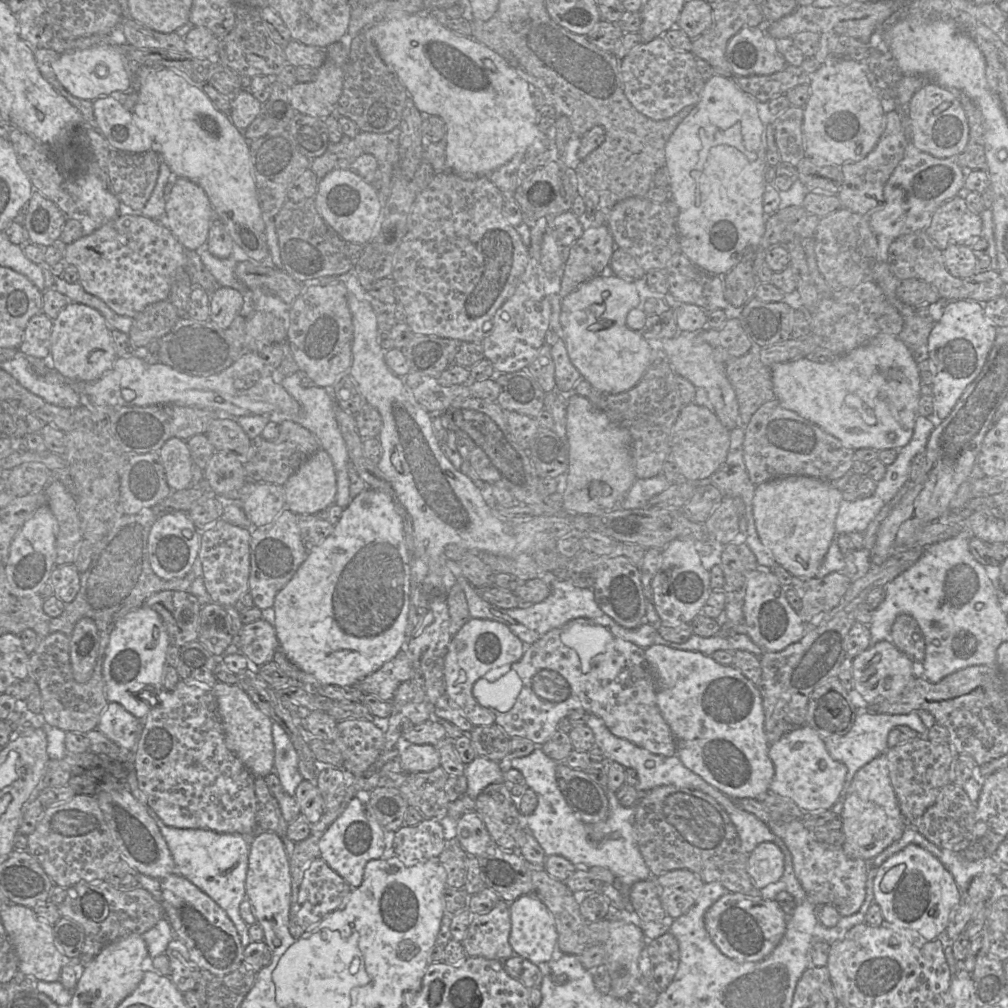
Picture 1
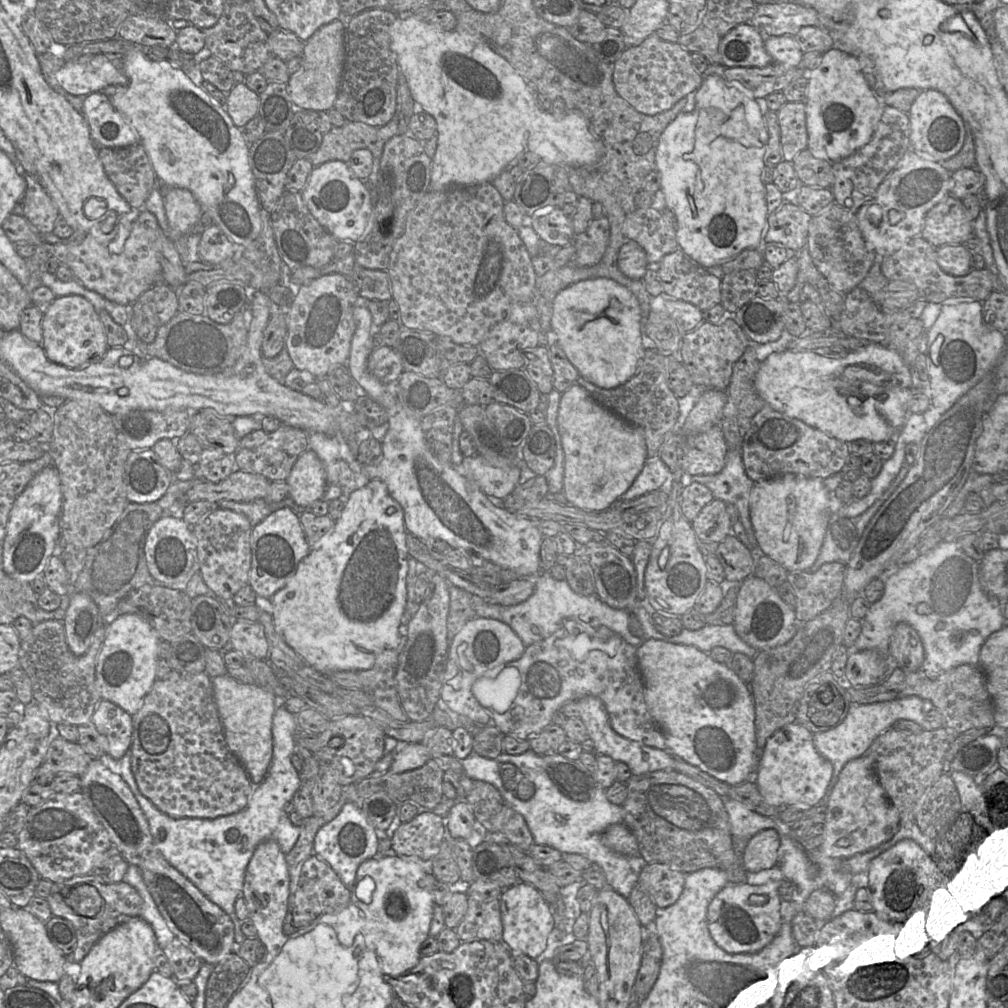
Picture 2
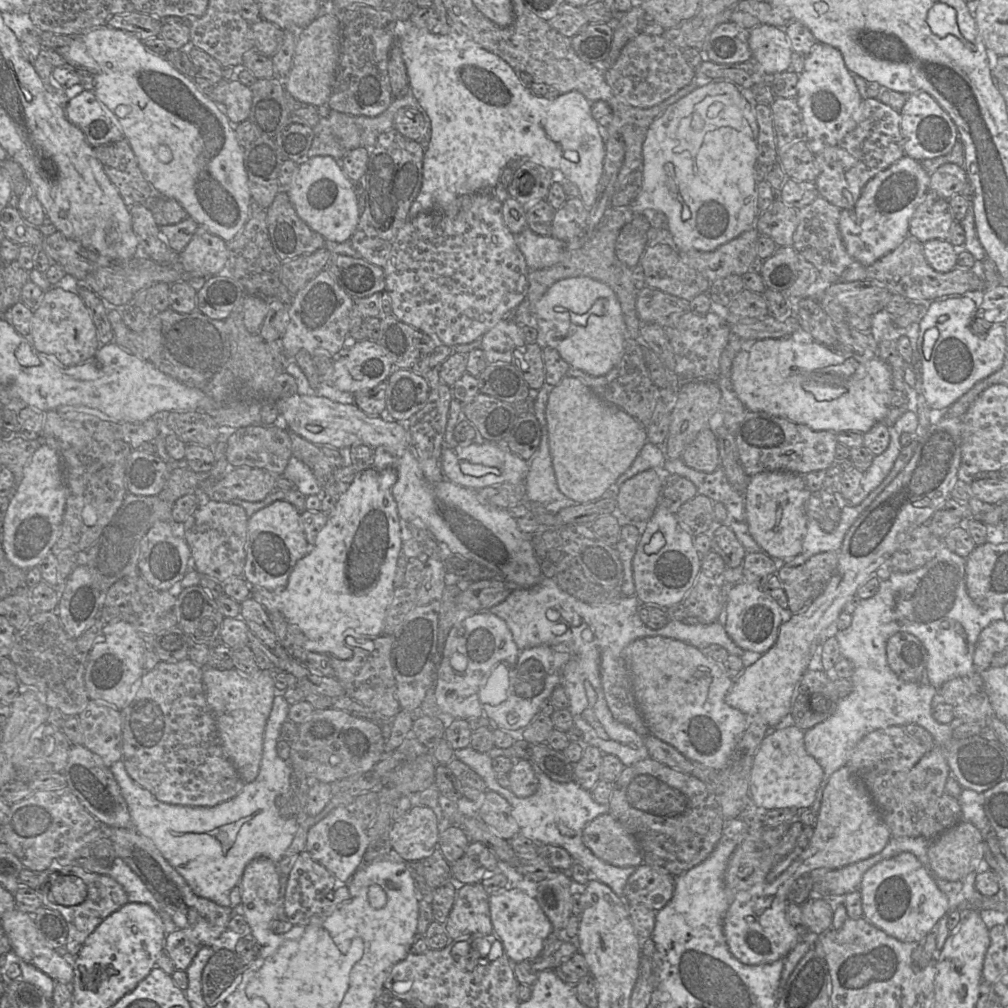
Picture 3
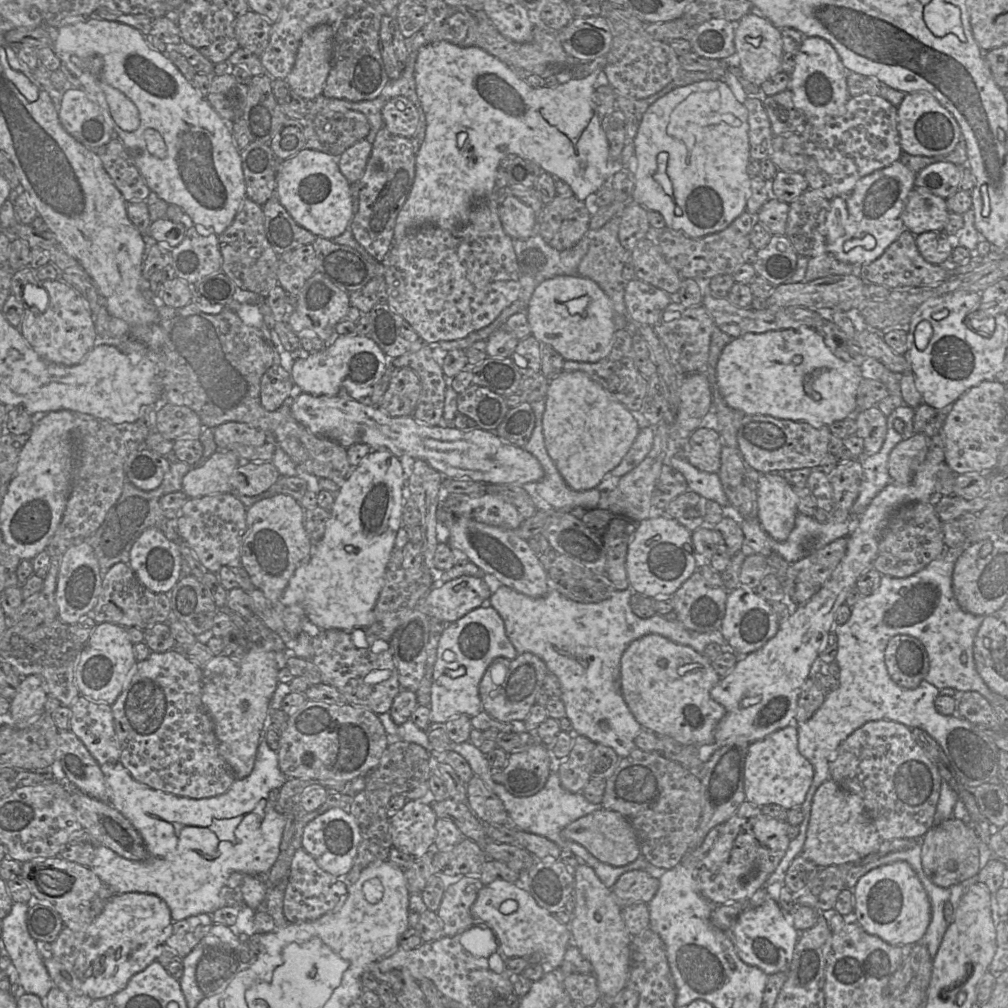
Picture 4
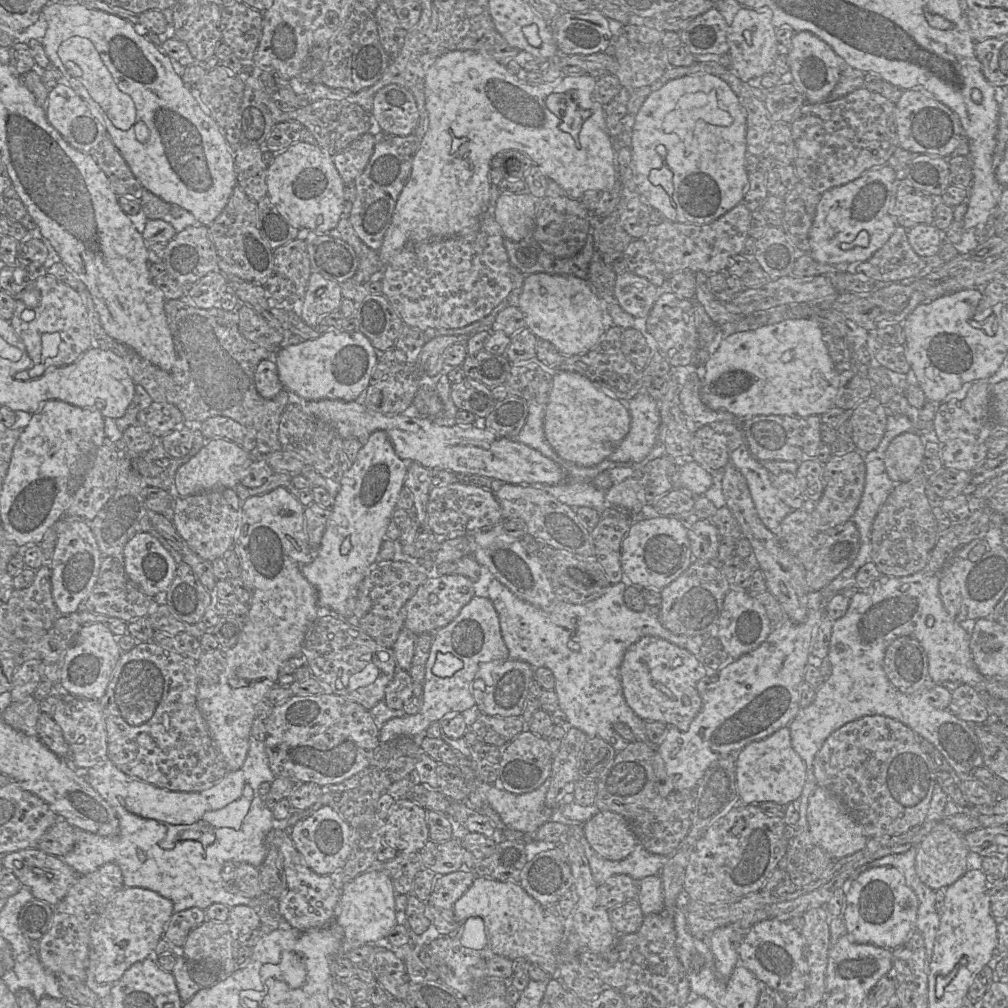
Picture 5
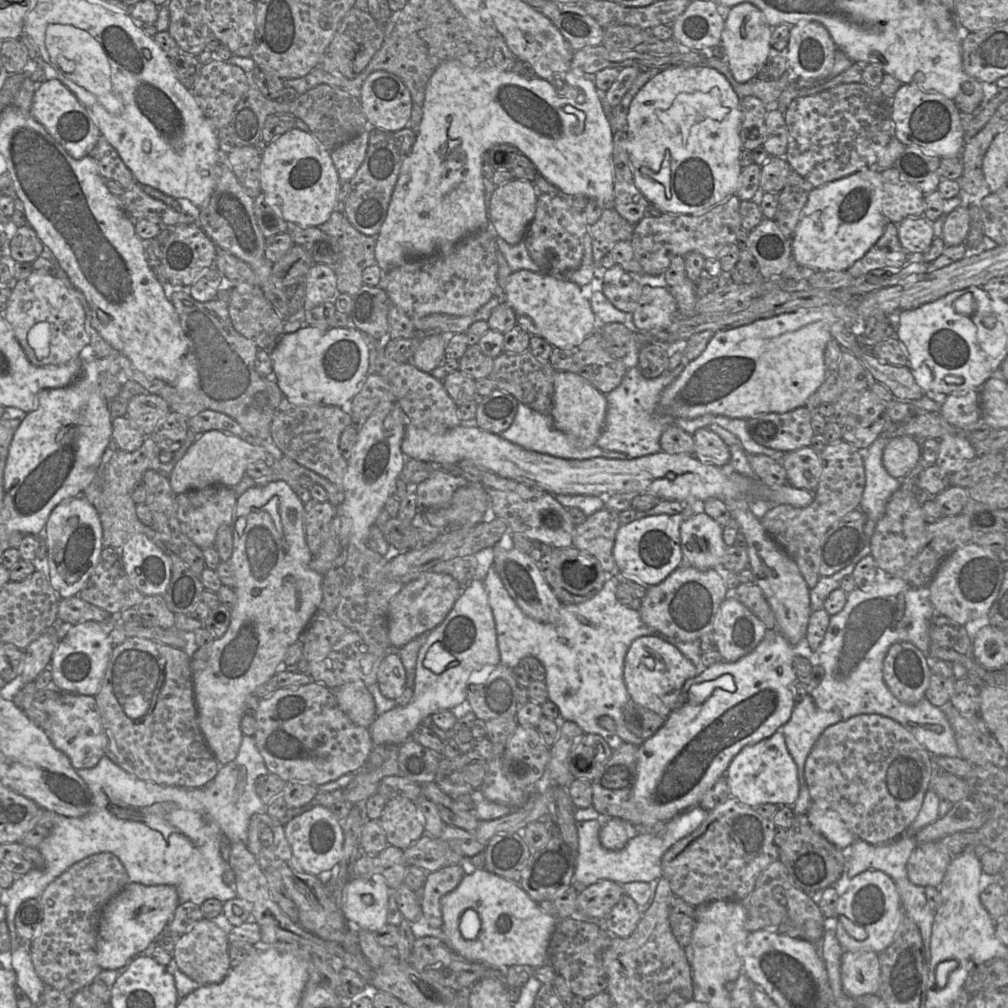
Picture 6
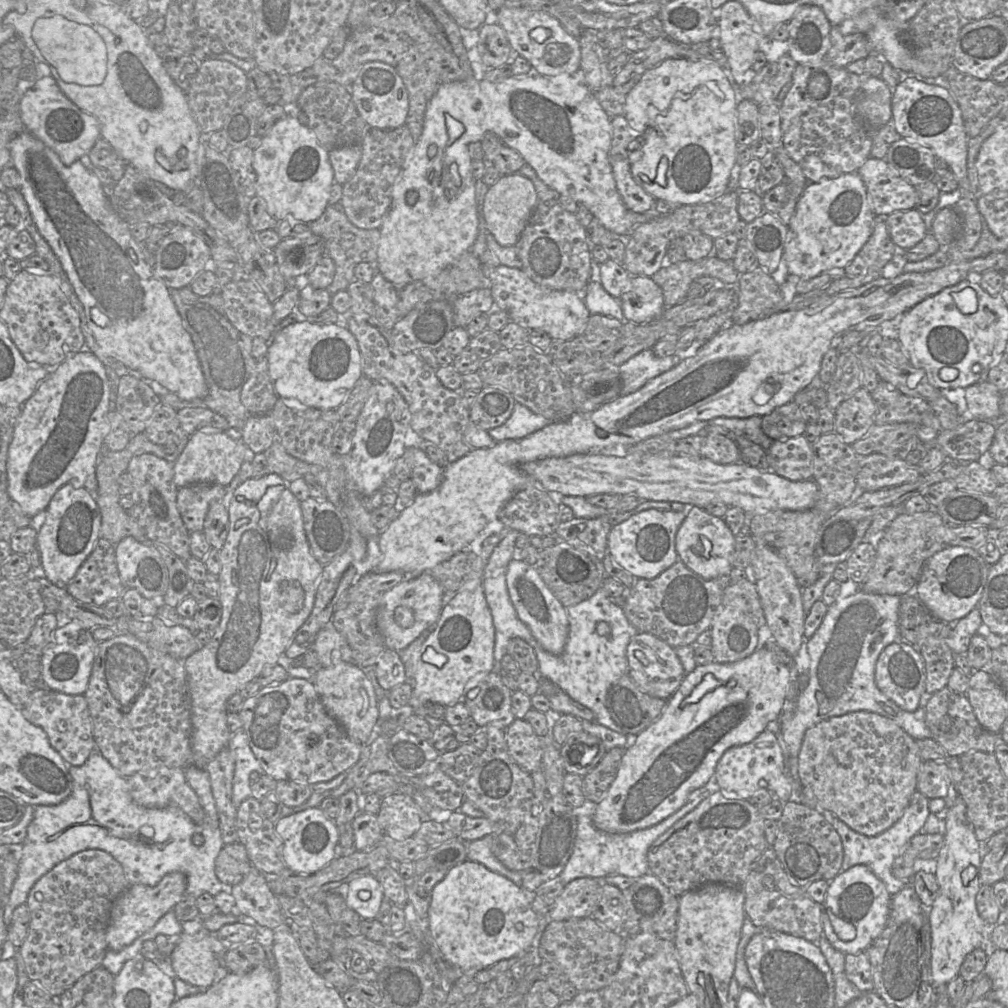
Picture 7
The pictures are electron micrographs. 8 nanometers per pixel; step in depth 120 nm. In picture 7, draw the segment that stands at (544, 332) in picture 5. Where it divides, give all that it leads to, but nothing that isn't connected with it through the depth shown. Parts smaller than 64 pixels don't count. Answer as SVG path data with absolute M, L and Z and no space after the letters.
M497 266L490 274L495 309L505 311L511 321L528 330L543 330L553 340L570 340L584 332L591 315L581 292L553 290L535 283L519 268Z

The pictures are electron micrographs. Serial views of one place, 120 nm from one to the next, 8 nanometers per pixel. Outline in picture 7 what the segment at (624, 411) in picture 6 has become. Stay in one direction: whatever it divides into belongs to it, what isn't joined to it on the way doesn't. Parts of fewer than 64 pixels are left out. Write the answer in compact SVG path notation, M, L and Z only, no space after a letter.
M652 348L643 350L619 366L621 377L620 396L639 390L649 380L670 370L681 362L675 354L658 357Z

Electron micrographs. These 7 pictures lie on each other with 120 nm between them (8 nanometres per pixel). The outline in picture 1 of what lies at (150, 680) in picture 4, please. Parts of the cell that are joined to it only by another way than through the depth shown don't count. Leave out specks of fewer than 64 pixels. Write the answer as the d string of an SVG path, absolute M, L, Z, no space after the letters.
M180 679L172 691L162 689L157 693L156 704L142 719L142 724L134 754L137 781L149 806L164 824L243 835L254 835L258 831L255 778L225 745L213 689L207 685L189 685Z

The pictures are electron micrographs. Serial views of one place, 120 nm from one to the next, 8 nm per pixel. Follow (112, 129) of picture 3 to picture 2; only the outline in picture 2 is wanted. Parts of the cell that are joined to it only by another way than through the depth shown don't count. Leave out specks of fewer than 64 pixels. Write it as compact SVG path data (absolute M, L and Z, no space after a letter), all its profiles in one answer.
M94 92L84 98L82 113L99 147L117 148L140 143L135 129L102 92Z

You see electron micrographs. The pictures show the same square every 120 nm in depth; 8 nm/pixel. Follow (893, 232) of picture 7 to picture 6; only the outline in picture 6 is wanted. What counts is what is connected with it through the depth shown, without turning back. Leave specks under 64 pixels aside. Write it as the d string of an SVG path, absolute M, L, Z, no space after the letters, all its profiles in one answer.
M924 216L907 217L897 224L898 238L902 247L910 254L923 254L935 238L933 221Z

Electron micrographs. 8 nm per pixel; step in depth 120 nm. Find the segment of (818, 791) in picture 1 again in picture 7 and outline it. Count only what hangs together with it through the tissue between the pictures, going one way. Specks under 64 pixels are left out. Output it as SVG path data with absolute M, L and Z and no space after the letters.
M768 730L747 744L726 750L716 765L714 782L727 799L748 800L758 790L768 790L782 802L793 799L793 780L786 771L782 748L777 736Z

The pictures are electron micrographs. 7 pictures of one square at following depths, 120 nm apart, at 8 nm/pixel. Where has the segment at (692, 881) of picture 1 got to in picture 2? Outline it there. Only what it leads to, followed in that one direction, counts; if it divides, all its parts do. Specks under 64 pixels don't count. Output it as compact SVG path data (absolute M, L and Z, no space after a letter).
M650 863L641 870L638 887L650 897L658 910L665 911L681 896L686 875L668 865Z

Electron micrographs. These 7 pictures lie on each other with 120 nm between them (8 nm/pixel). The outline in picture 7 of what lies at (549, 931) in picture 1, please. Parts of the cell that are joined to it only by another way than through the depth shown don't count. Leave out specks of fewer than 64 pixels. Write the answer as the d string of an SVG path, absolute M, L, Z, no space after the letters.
M466 859L462 863L449 869L444 879L437 883L432 890L431 901L428 908L428 922L432 938L434 939L441 955L449 963L459 968L463 973L485 969L493 966L501 960L506 960L519 954L528 953L531 948L533 949L533 940L538 932L540 924L539 917L532 909L532 900L534 896L535 893L525 891L522 887L517 886L507 877L487 869L484 865L478 862Z

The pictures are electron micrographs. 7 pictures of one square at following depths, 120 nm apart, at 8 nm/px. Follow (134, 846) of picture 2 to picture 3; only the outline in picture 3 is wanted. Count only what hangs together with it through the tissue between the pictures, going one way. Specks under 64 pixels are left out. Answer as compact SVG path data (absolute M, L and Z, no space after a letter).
M84 745L71 746L67 764L60 773L66 778L67 787L75 794L80 803L103 825L114 828L129 828L131 813L121 793L120 787L109 767L99 755Z

